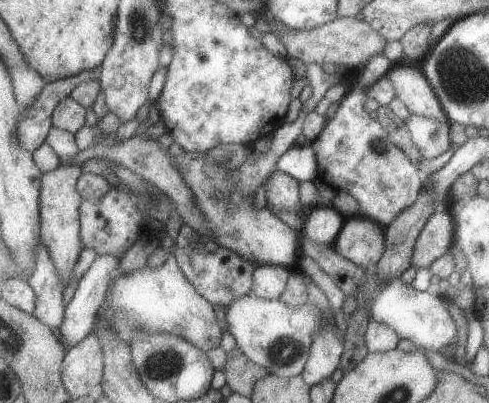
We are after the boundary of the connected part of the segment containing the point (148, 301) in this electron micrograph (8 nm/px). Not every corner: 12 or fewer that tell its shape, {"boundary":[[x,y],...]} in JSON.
{"boundary":[[174,254],[118,271],[104,304],[130,345],[142,329],[206,353],[224,331]]}

